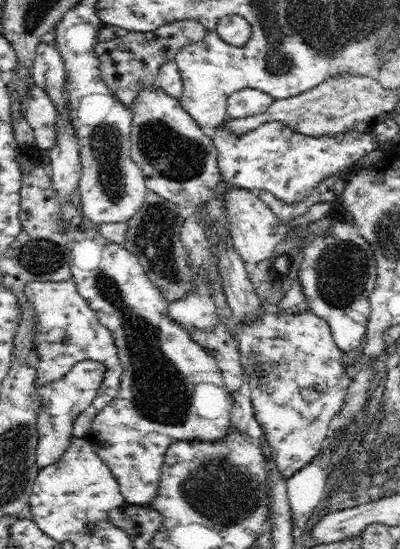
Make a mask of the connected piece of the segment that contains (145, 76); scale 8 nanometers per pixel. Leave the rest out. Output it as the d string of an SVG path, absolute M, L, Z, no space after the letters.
M187 19L160 26L148 32L134 32L127 29L102 23L94 45L95 55L100 61L100 78L115 93L115 98L130 108L142 87L157 86L156 80L160 67L167 61L175 60L182 47L192 42L203 41L207 35L200 22Z

